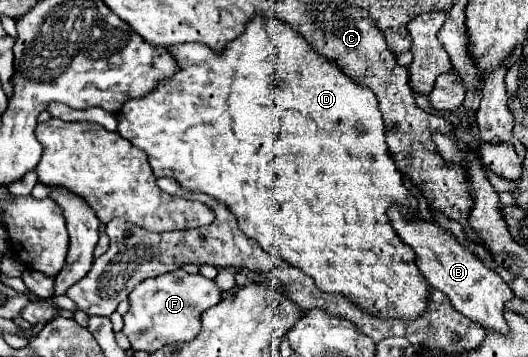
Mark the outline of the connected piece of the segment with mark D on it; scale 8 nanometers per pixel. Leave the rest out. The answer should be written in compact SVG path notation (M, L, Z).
M268 16L252 18L246 24L244 34L234 38L220 52L208 48L206 44L178 44L178 46L170 46L168 50L170 50L170 56L174 58L180 72L162 80L150 94L142 96L142 98L128 100L122 106L122 110L116 114L118 132L126 140L130 140L136 148L140 148L148 154L148 162L150 162L154 176L156 178L164 178L164 176L174 178L174 180L178 180L178 184L184 190L204 192L204 194L224 202L228 206L228 210L238 218L240 230L248 238L260 242L260 246L266 252L282 258L290 266L296 266L304 274L314 278L320 290L340 292L346 298L350 298L352 302L356 302L360 308L364 308L372 314L378 314L378 316L416 318L418 314L422 314L426 310L430 286L422 278L420 270L416 268L414 250L398 238L394 228L388 224L388 216L386 216L386 210L394 202L416 208L418 200L404 188L402 174L394 166L394 160L388 152L386 128L384 128L384 120L382 120L374 92L370 92L370 88L366 88L364 84L358 84L352 76L344 76L344 72L338 68L338 64L334 64L334 60L330 62L322 54L314 52L314 48L310 48L310 44L306 44L306 40L302 40L298 36L298 32L294 32L288 24L268 18Z

